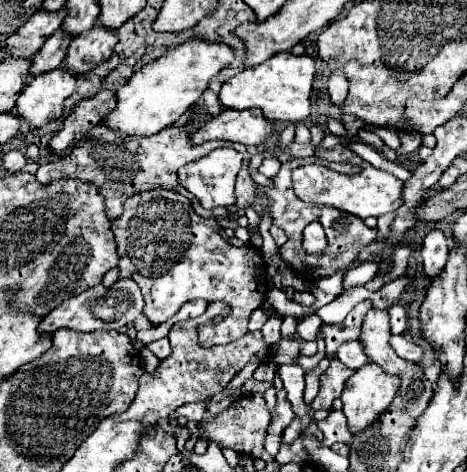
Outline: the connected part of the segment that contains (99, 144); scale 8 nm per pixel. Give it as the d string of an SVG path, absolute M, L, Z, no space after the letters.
M205 115L203 119L191 121L187 125L167 127L167 129L161 129L157 135L151 135L151 137L145 137L145 139L135 139L135 141L131 141L127 137L121 137L115 131L109 131L109 127L105 127L103 123L99 123L95 129L91 129L77 143L77 147L73 147L71 153L67 153L63 157L55 157L49 163L43 163L37 169L35 175L37 175L37 179L41 183L49 183L49 181L59 179L59 177L73 177L73 179L83 179L83 181L89 181L89 183L97 185L97 189L101 191L101 195L107 201L107 217L109 219L121 215L123 201L127 197L131 197L133 193L153 190L155 187L163 187L163 189L173 189L173 191L177 191L189 198L191 206L201 217L219 217L219 219L227 221L229 215L231 215L229 209L211 209L211 211L207 211L207 209L201 207L198 200L190 192L177 183L177 171L189 161L195 161L195 159L207 155L211 149L232 147L237 149L237 151L241 151L244 157L241 171L239 171L235 183L235 197L237 197L235 207L239 211L243 211L243 209L249 207L249 203L253 203L255 181L249 177L248 166L251 155L247 152L245 145L222 140L207 141L203 145L193 145L191 143L191 135L195 131L199 131L199 127L205 121L209 121L209 119L211 119L211 115Z

